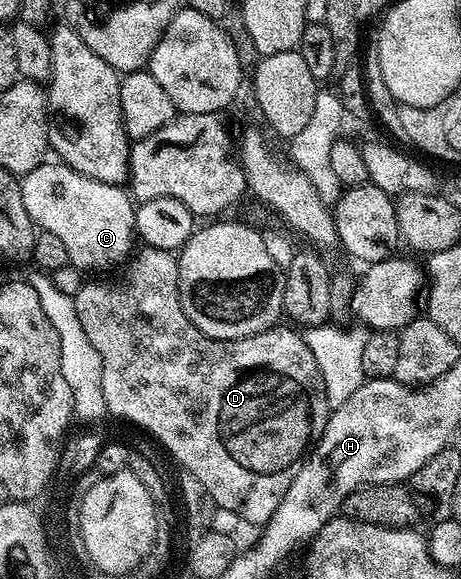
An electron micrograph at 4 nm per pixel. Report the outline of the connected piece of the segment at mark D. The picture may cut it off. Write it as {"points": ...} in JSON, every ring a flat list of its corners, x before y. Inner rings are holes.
{"points":[[148,246,140,250,141,253,137,252,132,258,125,260,112,274,106,275,104,277,106,280,93,280,90,284,89,281,82,283,77,295,73,297,75,314,79,314,79,326,83,326,83,331,89,334,89,338,97,345,101,356,105,357,105,396,109,406,122,416,130,416,133,420,141,421,146,428,156,432,157,436,160,436,161,440,165,441,165,444,169,445,169,448,172,448,173,452,176,452,177,456,180,456,181,460,184,460,185,464,199,475,200,480,205,481,209,491,213,492,221,504,240,508,242,521,246,520,249,524,263,526,275,514,279,502,283,502,283,494,287,494,291,482,295,482,295,474,299,474,305,457,316,445,317,439,321,437,329,421,331,405,325,393,321,367,315,362,315,354,311,354,304,335,293,326,288,326,289,328,274,326,265,332,238,340,216,340,203,334,194,326,191,318,187,318,181,305,177,285,177,256,167,250]]}

